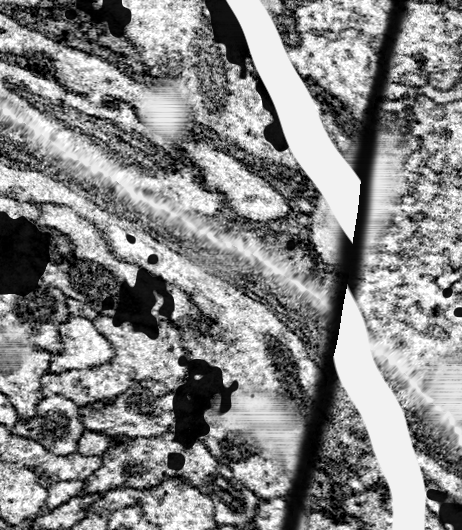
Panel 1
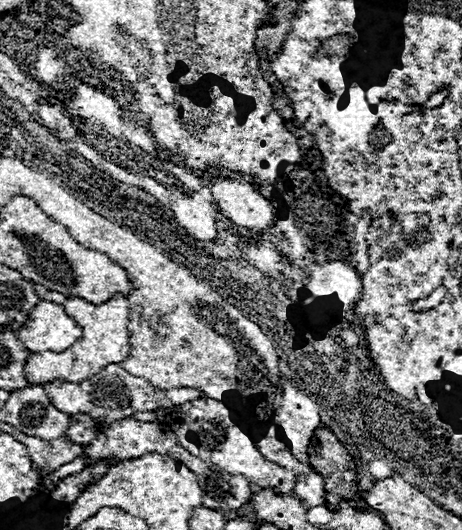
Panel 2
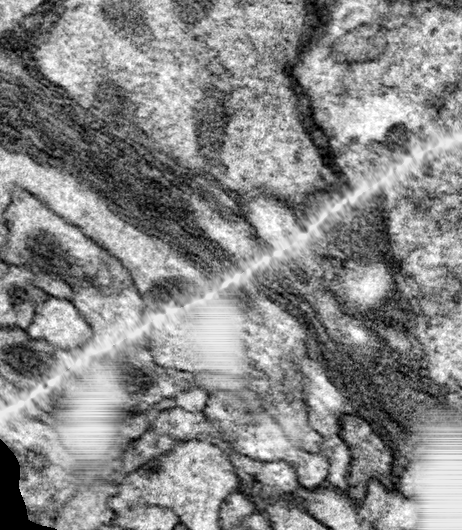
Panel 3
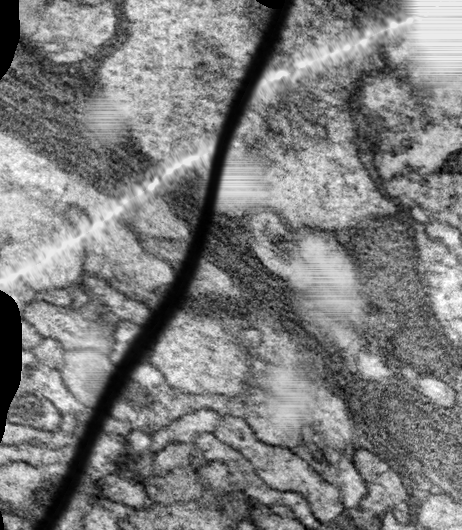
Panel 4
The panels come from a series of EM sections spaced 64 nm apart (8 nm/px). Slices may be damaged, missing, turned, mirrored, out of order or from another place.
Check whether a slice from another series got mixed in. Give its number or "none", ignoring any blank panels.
none

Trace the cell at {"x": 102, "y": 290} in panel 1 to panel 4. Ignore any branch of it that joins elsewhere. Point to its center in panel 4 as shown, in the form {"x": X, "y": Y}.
{"x": 114, "y": 254}

